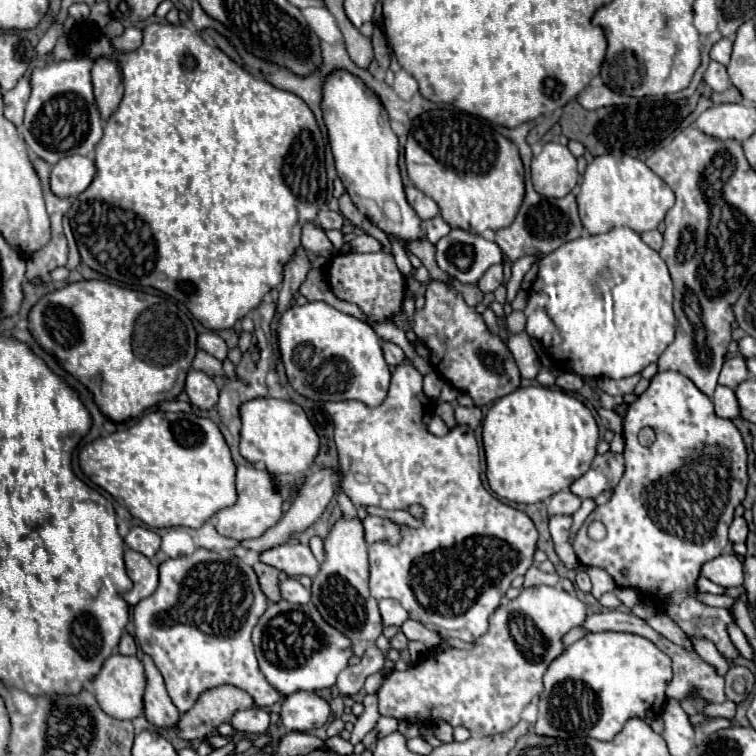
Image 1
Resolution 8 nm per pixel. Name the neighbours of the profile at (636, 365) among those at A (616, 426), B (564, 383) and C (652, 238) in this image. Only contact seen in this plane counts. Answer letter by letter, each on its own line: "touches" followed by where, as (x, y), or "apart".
A: apart
B: touches (577, 373)
C: touches (648, 245)

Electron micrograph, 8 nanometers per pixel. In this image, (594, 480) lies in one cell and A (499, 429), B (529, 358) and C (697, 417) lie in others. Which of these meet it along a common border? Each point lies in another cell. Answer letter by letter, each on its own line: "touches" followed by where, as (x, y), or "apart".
A: touches (584, 472)
B: apart
C: touches (623, 473)

